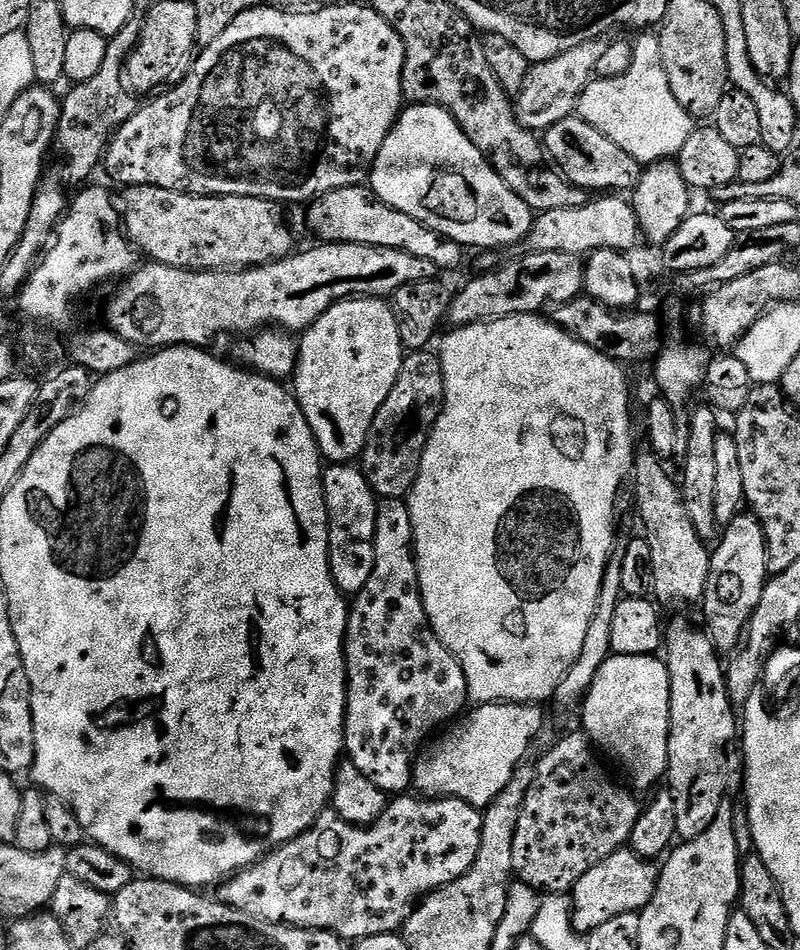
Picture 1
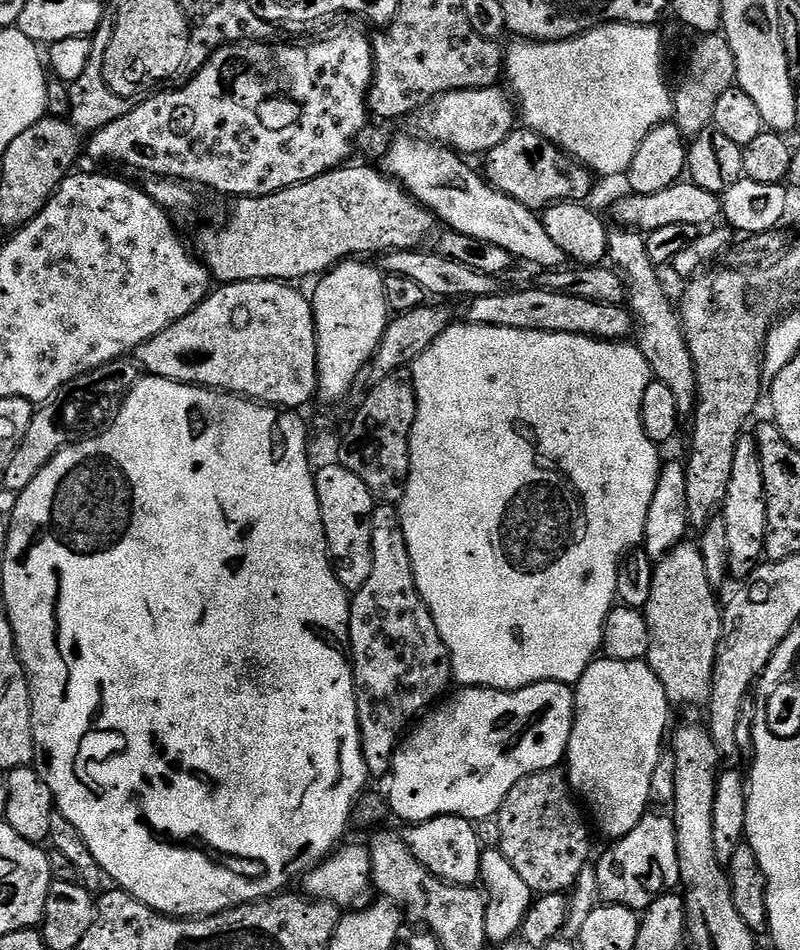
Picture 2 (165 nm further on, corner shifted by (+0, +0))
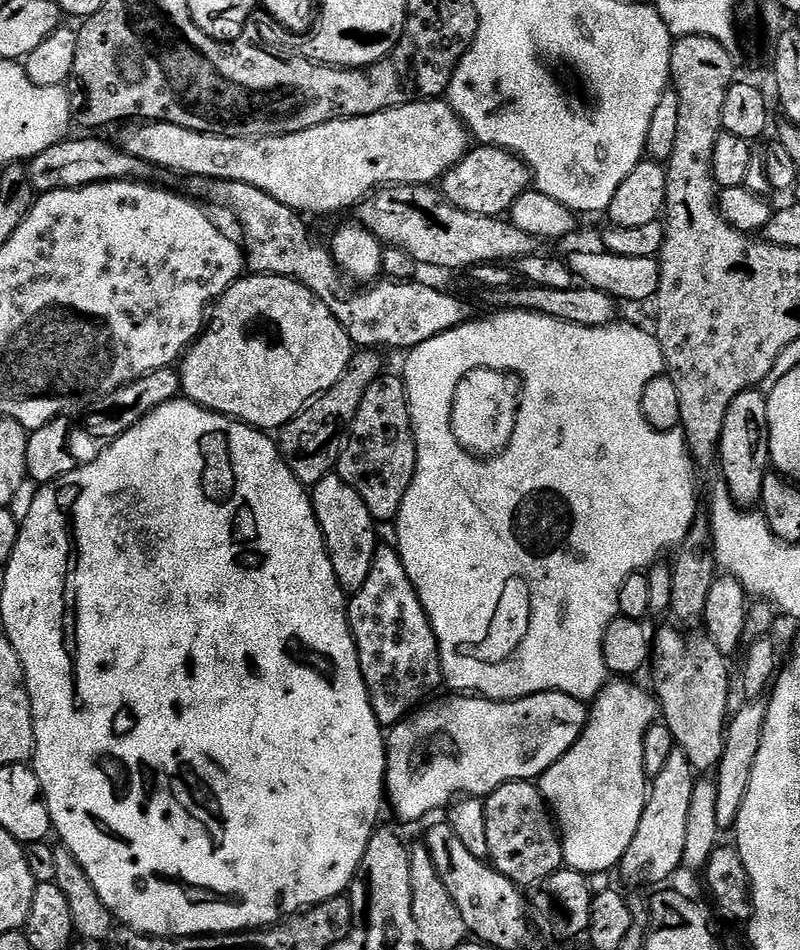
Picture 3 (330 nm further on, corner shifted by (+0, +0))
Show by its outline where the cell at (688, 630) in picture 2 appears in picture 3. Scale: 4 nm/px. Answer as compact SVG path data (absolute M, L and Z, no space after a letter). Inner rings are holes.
M679 627L676 628L664 628L660 633L655 633L654 639L650 644L650 669L652 668L652 685L650 685L651 691L654 693L654 699L658 705L659 715L662 717L662 722L670 730L672 735L673 745L679 751L684 753L685 758L688 760L688 765L692 768L693 773L696 774L712 774L716 769L720 767L720 759L724 753L724 733L726 731L726 725L730 719L730 708L728 712L728 664L729 661L725 657L721 656L718 649L714 646L714 642L708 639L707 635L699 634L700 636L687 636L684 631Z

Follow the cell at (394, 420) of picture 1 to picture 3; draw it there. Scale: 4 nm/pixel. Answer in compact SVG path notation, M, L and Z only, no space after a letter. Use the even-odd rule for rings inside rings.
M381 374L362 394L362 402L358 406L352 426L346 436L346 443L340 450L334 469L335 475L344 481L366 502L366 510L370 510L372 519L377 522L395 521L400 512L402 502L406 498L406 490L414 478L416 469L416 443L412 437L412 423L408 399L403 379L399 375Z

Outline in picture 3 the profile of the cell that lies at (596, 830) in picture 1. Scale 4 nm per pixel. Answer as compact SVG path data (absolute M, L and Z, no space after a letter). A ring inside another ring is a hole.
M515 780L498 786L484 800L488 860L496 871L517 886L539 885L542 878L560 871L564 845L554 817L539 787L530 780Z

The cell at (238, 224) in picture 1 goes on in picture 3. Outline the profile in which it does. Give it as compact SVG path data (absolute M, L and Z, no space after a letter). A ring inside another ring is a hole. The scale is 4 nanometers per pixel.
M398 184L385 186L360 201L358 205L358 223L370 234L378 237L381 245L401 248L407 256L414 258L417 265L429 264L432 268L465 268L471 270L477 264L494 264L497 262L515 262L523 256L531 256L537 251L536 237L518 230L507 219L499 216L479 216L458 210L449 204L435 187L423 184Z

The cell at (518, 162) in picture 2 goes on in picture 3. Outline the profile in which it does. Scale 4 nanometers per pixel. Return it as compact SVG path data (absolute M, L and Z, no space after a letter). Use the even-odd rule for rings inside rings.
M476 146L442 178L442 195L458 210L479 216L499 216L511 213L512 203L529 191L530 173L520 157L505 148ZM476 148L476 149L475 149Z

